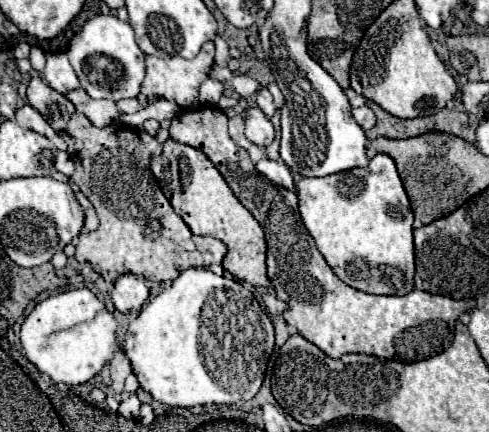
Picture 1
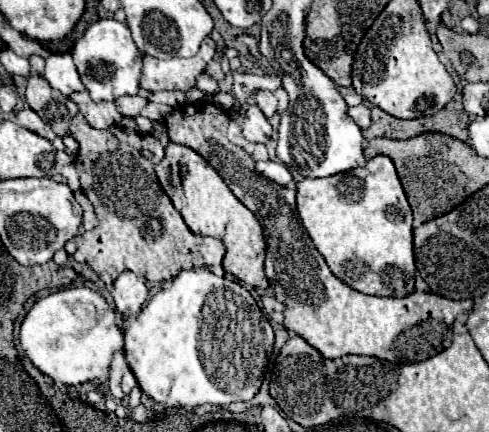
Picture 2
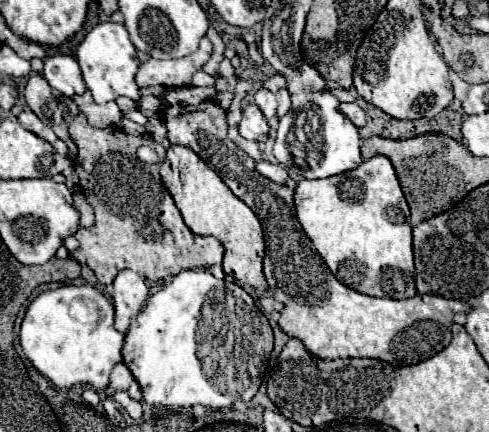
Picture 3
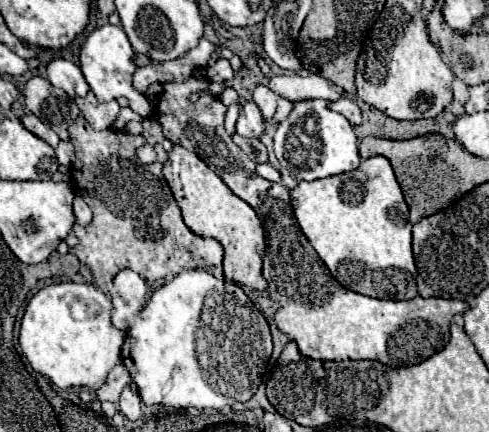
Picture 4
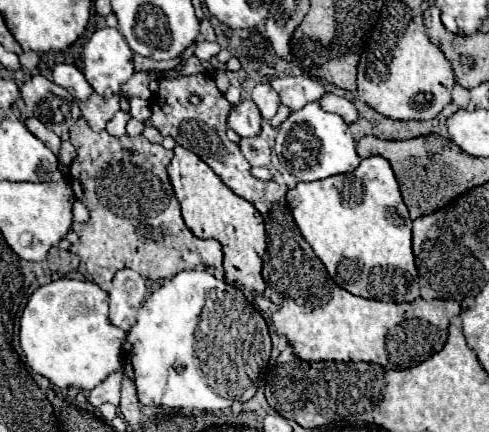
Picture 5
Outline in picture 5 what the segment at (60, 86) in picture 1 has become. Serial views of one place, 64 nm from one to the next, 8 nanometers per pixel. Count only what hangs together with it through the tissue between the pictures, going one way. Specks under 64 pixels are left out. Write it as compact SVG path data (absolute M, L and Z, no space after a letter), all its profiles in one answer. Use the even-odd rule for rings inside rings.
M56 64L52 68L52 80L54 84L66 88L74 98L88 100L88 96L92 94L92 86L86 82L84 74L72 64Z

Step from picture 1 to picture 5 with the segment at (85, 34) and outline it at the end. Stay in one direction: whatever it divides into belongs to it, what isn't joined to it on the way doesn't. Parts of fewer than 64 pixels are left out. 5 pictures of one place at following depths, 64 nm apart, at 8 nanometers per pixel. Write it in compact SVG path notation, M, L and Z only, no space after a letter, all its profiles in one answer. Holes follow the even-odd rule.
M118 28L96 30L82 50L82 62L84 62L84 76L86 76L88 84L94 88L96 94L100 94L104 98L114 96L114 94L120 96L122 84L126 84L130 80L130 76L134 74L132 50L128 48L128 44ZM130 98L130 114L132 118L140 120L140 122L146 122L148 116L150 116L150 102L148 100L142 100L142 98Z

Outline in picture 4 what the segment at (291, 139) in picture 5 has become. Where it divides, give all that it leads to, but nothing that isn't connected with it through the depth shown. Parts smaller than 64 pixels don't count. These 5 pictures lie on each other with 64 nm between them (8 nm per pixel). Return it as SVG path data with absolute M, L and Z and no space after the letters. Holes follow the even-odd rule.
M300 100L294 102L294 110L278 124L274 136L274 152L280 166L294 174L298 180L318 180L334 174L350 172L360 164L358 138L352 124L332 112L328 100Z

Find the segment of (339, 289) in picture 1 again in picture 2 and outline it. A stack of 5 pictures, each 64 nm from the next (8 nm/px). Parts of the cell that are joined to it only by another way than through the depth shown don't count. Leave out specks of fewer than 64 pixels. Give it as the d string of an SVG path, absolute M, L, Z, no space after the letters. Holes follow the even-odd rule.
M200 102L176 108L172 116L166 118L166 128L172 142L184 144L204 156L232 194L262 224L268 244L266 276L274 288L274 298L286 306L286 330L302 336L310 346L320 350L324 358L362 354L388 362L412 362L432 358L446 350L452 344L452 324L456 316L464 312L462 302L428 292L412 292L404 298L368 296L338 280L300 222L296 190L278 186L256 172L250 154L228 140L228 120L228 114L220 106Z

